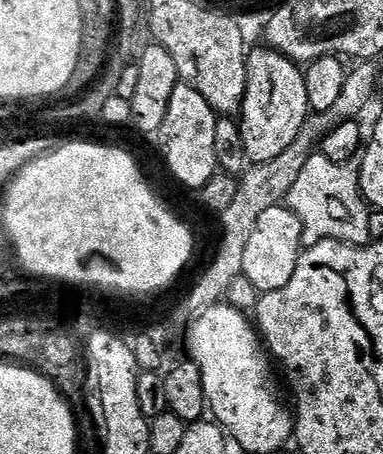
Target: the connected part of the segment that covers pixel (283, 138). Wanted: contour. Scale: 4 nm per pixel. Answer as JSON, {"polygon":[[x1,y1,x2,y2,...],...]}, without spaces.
{"polygon":[[270,48,252,49,247,55,247,87,238,119,248,159,252,163,273,161,292,144,309,115,304,71,284,54]]}

